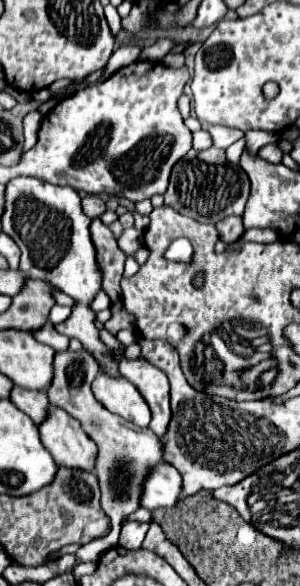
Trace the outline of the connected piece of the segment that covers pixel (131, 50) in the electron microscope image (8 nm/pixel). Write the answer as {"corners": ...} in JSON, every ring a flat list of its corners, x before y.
{"corners":[[123,45,123,47,119,47,119,49,113,53,113,57,109,59,109,63,107,63,109,75,115,73,119,67,125,67,125,65,129,65,131,61,139,59,139,53,141,53,141,47,139,47,139,45]]}

